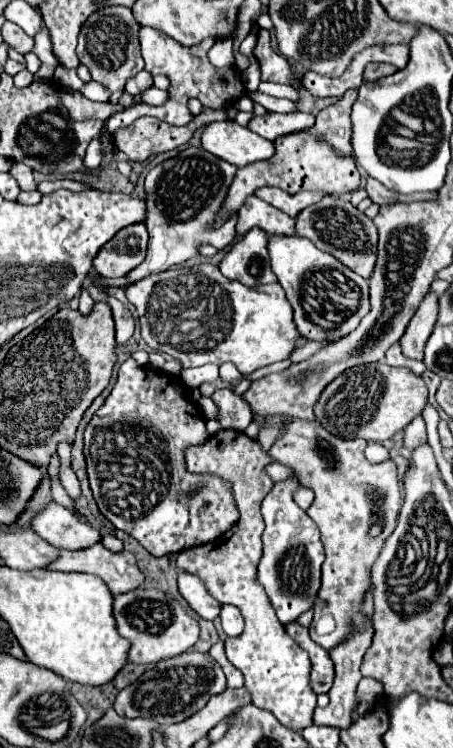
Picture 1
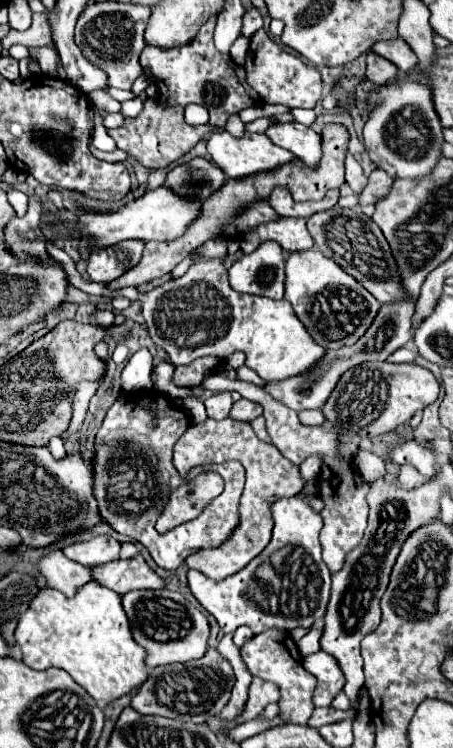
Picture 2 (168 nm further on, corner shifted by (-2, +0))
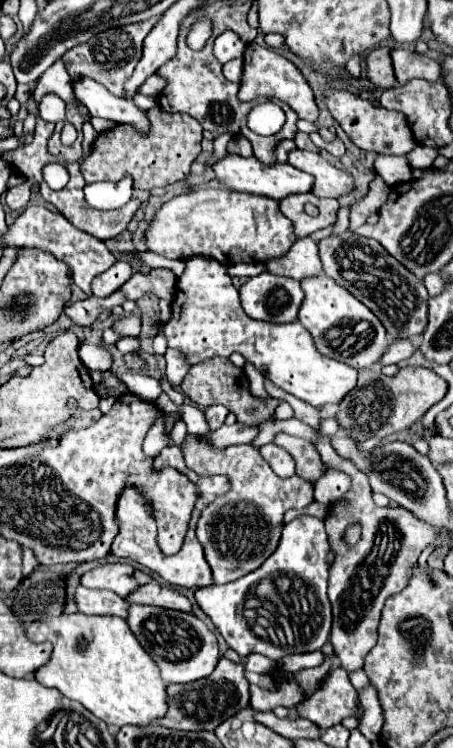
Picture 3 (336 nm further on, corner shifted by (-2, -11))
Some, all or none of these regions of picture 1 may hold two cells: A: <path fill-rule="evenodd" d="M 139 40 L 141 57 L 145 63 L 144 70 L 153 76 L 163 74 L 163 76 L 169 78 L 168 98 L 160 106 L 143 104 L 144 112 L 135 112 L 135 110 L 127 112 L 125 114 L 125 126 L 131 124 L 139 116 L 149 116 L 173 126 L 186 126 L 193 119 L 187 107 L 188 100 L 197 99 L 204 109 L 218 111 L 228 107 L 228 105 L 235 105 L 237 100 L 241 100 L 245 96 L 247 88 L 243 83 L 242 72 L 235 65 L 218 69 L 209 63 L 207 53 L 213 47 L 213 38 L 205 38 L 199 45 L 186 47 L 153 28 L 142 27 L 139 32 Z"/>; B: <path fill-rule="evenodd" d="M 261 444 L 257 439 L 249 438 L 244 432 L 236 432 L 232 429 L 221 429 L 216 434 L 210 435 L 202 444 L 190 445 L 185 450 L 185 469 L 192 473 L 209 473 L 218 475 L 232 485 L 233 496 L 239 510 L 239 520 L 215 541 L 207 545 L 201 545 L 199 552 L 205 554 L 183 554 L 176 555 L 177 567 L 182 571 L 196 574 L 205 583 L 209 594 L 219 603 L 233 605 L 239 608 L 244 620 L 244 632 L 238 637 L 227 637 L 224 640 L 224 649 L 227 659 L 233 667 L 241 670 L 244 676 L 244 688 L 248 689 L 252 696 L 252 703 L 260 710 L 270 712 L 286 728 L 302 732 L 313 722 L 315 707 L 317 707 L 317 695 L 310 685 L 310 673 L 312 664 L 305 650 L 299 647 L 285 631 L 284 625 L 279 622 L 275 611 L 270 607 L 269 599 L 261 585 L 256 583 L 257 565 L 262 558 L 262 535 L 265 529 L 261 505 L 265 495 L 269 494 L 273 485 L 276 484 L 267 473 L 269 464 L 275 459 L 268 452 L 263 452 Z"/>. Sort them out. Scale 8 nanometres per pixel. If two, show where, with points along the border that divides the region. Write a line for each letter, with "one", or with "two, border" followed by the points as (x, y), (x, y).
A: one
B: one

